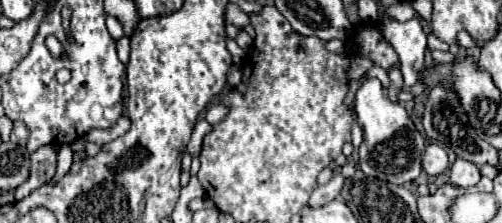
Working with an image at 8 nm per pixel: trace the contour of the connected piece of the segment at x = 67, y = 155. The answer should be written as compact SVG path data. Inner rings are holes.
M61 146L61 148L59 148L57 174L53 176L53 180L51 180L51 182L57 182L63 174L67 174L67 172L69 172L69 168L71 168L71 164L73 164L73 150L71 150L71 146Z

